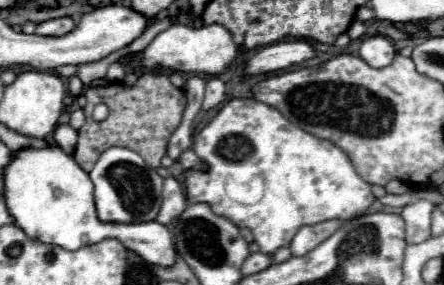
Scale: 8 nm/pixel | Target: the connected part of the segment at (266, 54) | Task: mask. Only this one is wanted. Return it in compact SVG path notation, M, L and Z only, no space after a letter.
M279 41L267 47L259 47L247 61L247 71L249 73L277 71L301 63L313 55L315 51L307 41Z

